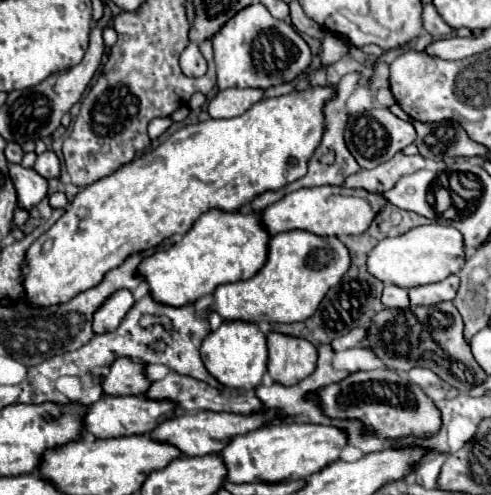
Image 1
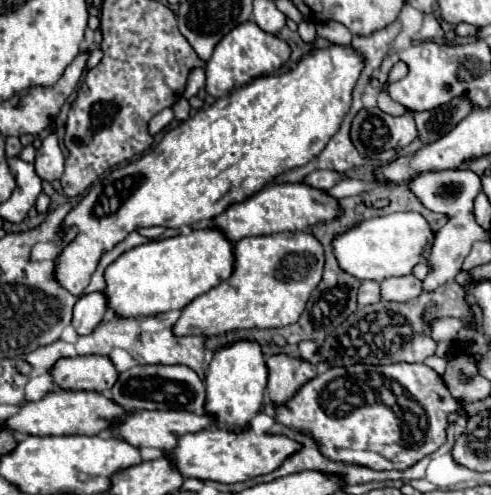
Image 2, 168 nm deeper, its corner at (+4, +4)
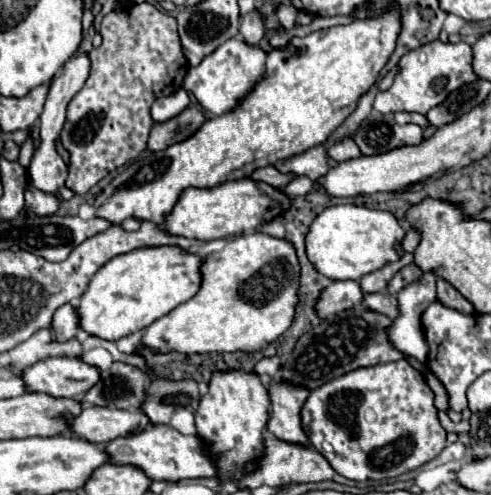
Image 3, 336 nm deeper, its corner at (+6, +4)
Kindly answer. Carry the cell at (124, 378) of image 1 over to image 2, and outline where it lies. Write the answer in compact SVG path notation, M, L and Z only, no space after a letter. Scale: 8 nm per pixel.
M77 356L57 360L51 376L57 388L105 394L115 384L117 370L107 356Z

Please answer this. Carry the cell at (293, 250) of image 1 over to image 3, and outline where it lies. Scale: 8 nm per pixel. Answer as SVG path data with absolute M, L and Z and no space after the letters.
M253 232L247 236L237 236L227 240L225 248L219 252L213 252L205 256L203 266L203 284L201 290L163 318L155 320L141 344L149 348L157 348L161 352L183 352L183 354L209 354L209 352L237 352L237 350L263 350L269 342L279 338L295 318L295 310L299 304L297 288L299 288L299 276L301 276L301 266L297 260L297 250L289 240L285 238L275 238L263 232Z

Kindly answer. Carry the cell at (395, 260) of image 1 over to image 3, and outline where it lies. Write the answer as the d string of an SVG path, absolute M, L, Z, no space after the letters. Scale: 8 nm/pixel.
M341 204L323 210L313 220L307 234L307 256L313 266L331 280L361 280L361 276L401 258L397 238L405 238L405 230L395 214Z

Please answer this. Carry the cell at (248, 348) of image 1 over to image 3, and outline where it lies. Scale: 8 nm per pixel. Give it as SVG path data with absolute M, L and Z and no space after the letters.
M225 370L215 372L209 380L209 390L201 396L195 410L197 434L207 442L209 454L219 468L221 478L231 478L237 466L251 470L253 462L263 454L263 428L269 418L269 394L255 372Z

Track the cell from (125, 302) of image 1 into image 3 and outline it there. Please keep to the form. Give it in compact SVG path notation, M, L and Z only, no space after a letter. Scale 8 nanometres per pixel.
M65 304L57 308L53 316L53 330L55 330L55 340L65 342L77 336L79 324L77 324L77 308L73 304Z

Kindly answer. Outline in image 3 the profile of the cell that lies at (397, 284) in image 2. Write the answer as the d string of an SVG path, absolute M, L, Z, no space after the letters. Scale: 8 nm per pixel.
M399 260L399 262L393 262L393 264L387 264L385 268L377 270L377 272L371 272L367 276L363 276L359 282L361 282L361 288L365 294L373 294L373 292L383 292L385 290L385 284L389 284L389 280L399 272L401 266L405 266L407 260Z

